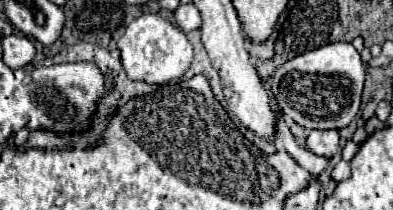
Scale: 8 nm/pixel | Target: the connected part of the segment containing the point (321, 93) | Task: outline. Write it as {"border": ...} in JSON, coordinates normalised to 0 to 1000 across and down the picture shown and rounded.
{"border":[[[850,200],[763,257],[718,305],[692,352],[692,438],[718,533],[774,610],[865,619],[880,610],[916,524],[926,410],[926,305],[891,200]]]}

